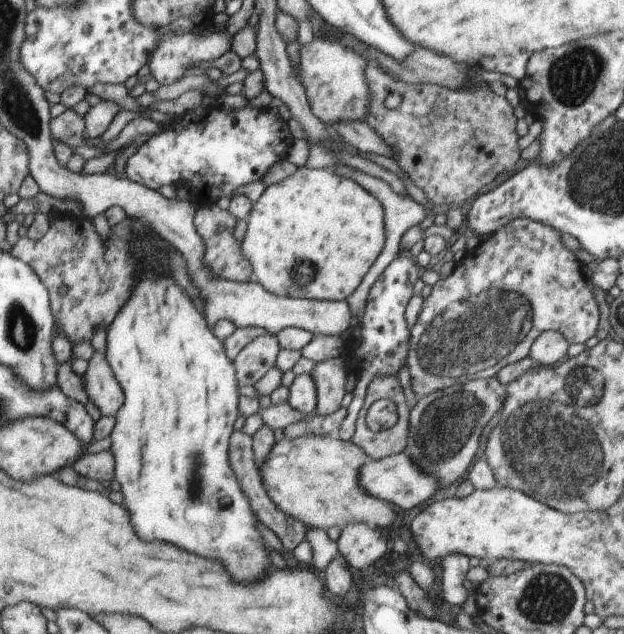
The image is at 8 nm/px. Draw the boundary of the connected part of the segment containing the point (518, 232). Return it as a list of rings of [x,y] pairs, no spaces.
[[[514,219],[500,229],[496,230],[492,236],[485,240],[480,240],[476,247],[456,262],[445,278],[438,279],[431,286],[430,294],[421,301],[421,309],[413,324],[410,337],[409,357],[406,359],[407,368],[411,382],[411,389],[415,396],[420,399],[422,396],[429,395],[437,390],[444,390],[447,386],[470,382],[472,379],[485,379],[494,377],[502,368],[510,363],[522,360],[528,356],[532,342],[536,340],[542,332],[558,331],[569,344],[584,344],[594,332],[596,332],[596,322],[598,322],[598,306],[594,302],[594,296],[590,288],[584,282],[584,276],[580,272],[579,260],[572,256],[562,244],[560,244],[560,234],[552,227],[546,226],[540,221],[530,219]]]

